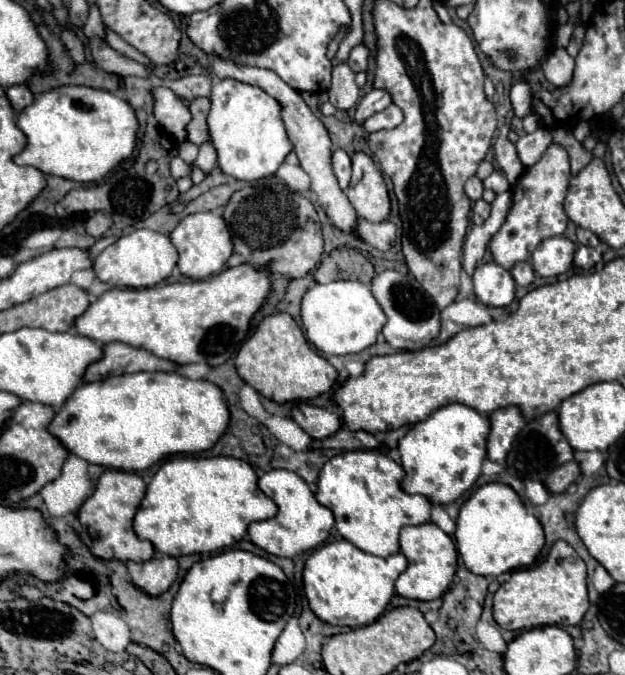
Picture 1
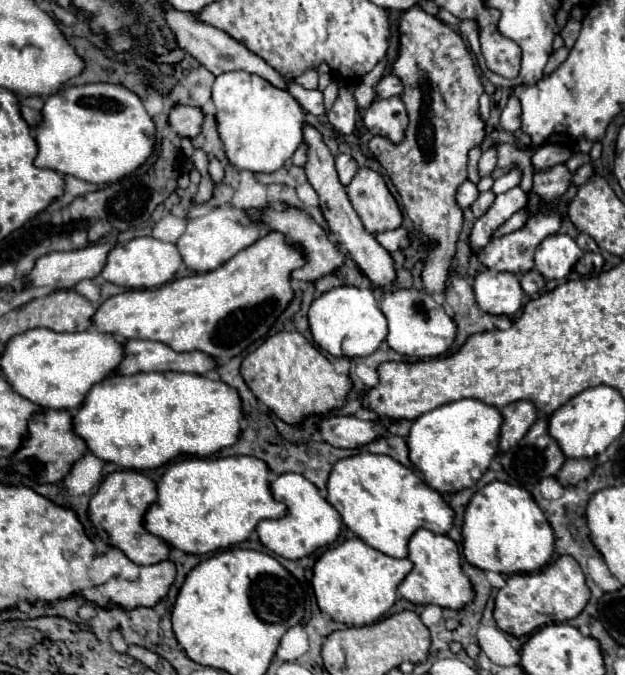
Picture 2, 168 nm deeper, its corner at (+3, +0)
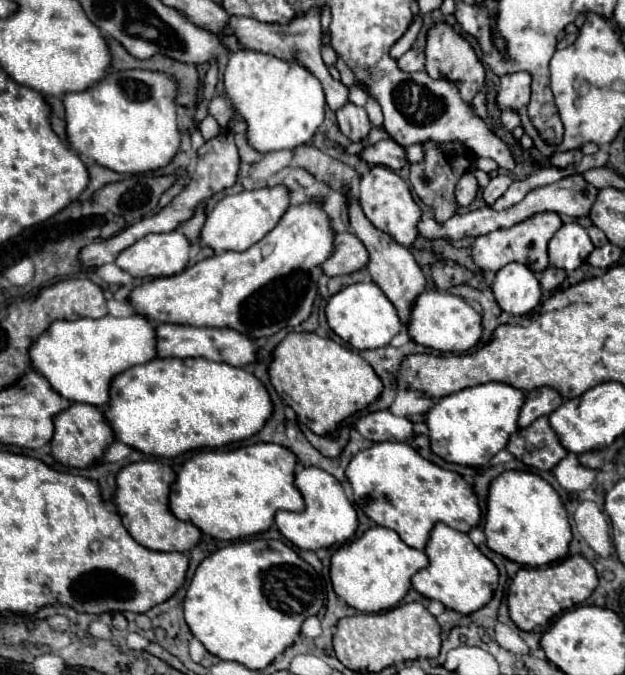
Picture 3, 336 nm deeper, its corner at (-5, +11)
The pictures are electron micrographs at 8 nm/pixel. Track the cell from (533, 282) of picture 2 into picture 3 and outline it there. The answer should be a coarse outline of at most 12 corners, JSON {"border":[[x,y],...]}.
{"border":[[552,267],[540,275],[546,291],[556,291],[566,281],[566,271]]}

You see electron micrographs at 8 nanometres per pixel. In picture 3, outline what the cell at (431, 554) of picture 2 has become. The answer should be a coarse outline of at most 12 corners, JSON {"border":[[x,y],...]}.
{"border":[[438,523],[412,577],[420,595],[470,615],[498,569],[466,533]]}

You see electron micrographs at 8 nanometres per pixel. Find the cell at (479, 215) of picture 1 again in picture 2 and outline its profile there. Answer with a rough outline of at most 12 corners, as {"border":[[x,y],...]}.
{"border":[[482,192],[470,206],[474,216],[480,216],[494,202],[492,192]]}

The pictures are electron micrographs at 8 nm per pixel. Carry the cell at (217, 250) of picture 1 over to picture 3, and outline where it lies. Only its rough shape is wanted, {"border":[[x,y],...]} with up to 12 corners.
{"border":[[284,185],[228,195],[206,217],[202,245],[246,251],[290,207]]}

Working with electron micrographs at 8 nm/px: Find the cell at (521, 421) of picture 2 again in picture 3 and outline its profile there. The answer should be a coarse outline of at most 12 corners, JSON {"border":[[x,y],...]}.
{"border":[[552,387],[528,391],[518,425],[526,427],[562,405]]}

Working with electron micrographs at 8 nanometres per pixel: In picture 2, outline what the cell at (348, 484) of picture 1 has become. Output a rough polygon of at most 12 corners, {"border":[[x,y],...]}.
{"border":[[390,456],[332,466],[326,490],[346,528],[408,556],[418,528],[446,534],[444,498]]}

